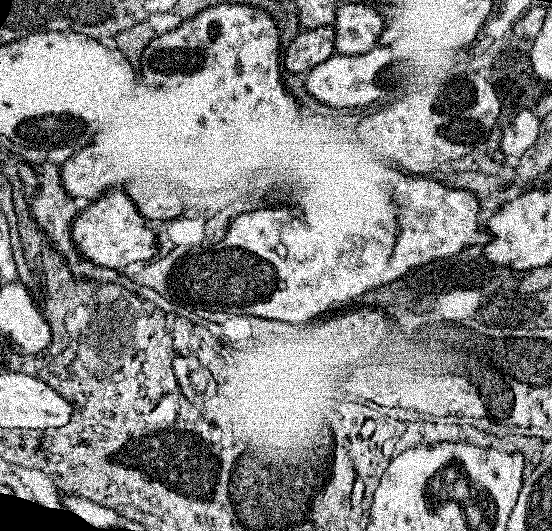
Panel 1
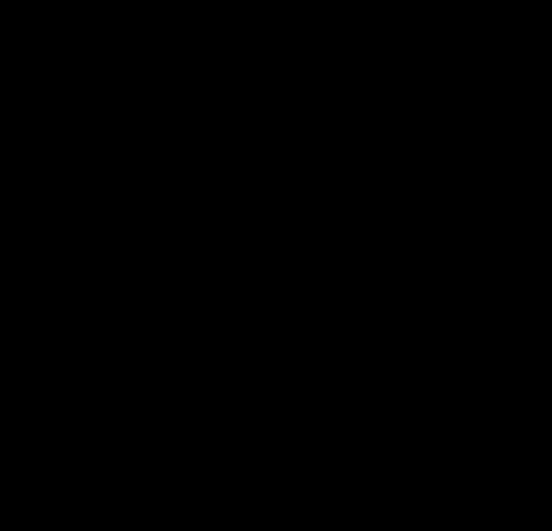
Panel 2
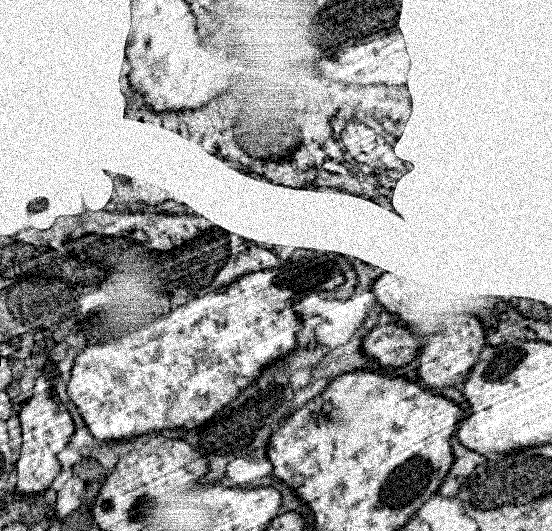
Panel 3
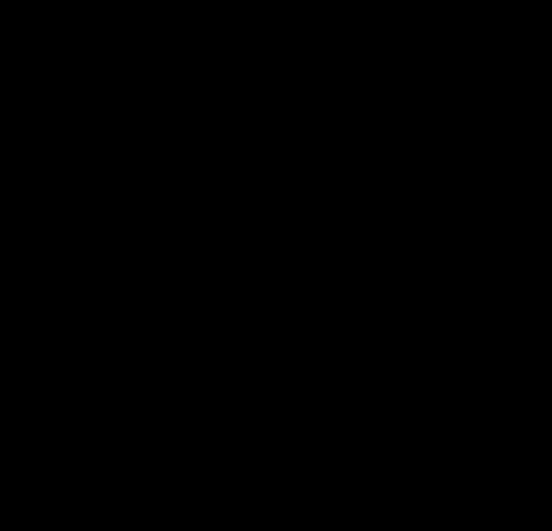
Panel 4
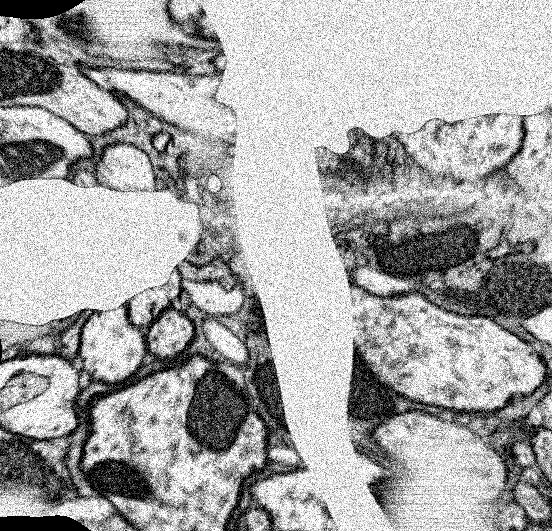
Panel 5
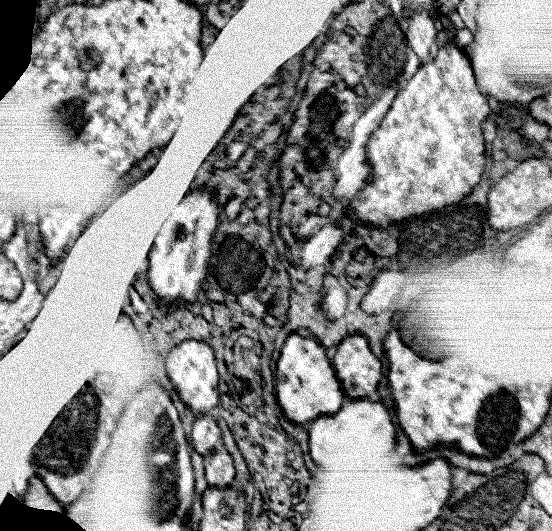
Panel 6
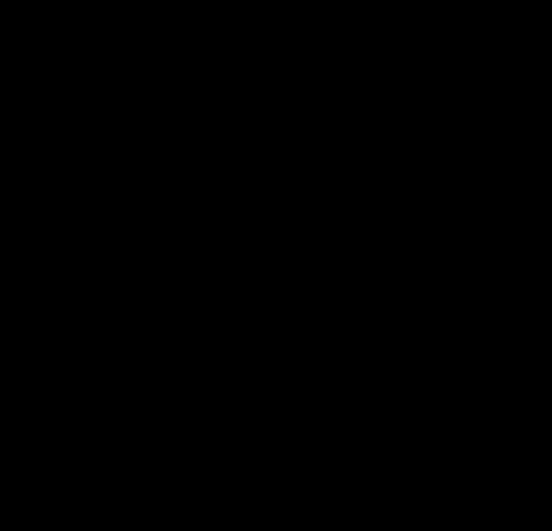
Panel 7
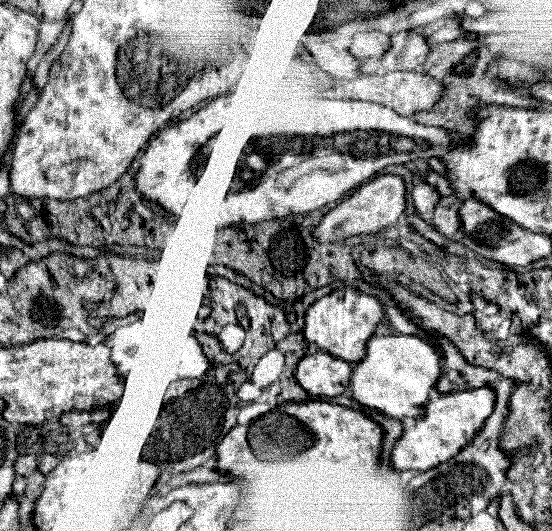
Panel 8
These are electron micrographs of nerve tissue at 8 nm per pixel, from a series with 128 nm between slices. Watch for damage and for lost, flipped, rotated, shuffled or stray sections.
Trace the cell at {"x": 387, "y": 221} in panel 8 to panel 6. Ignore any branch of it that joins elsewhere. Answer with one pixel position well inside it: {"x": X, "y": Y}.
{"x": 193, "y": 373}

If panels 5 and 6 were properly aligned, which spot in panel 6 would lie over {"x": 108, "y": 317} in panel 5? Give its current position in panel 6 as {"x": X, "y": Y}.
{"x": 312, "y": 451}

